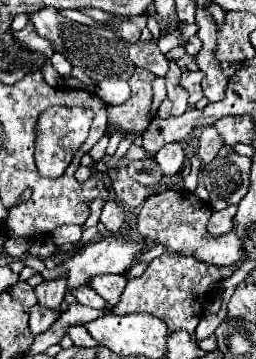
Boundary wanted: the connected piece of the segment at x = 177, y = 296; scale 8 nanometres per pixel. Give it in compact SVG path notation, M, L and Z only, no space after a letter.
M166 251L164 255L152 259L148 269L140 277L128 281L128 285L120 297L120 303L116 303L112 307L112 311L116 315L146 311L146 313L152 313L154 317L162 319L170 331L188 331L190 335L194 335L196 325L204 311L204 303L212 297L210 287L214 283L230 277L238 267L240 267L240 263L230 265L230 267L218 267L218 265L198 261L196 257L186 257L180 253Z

